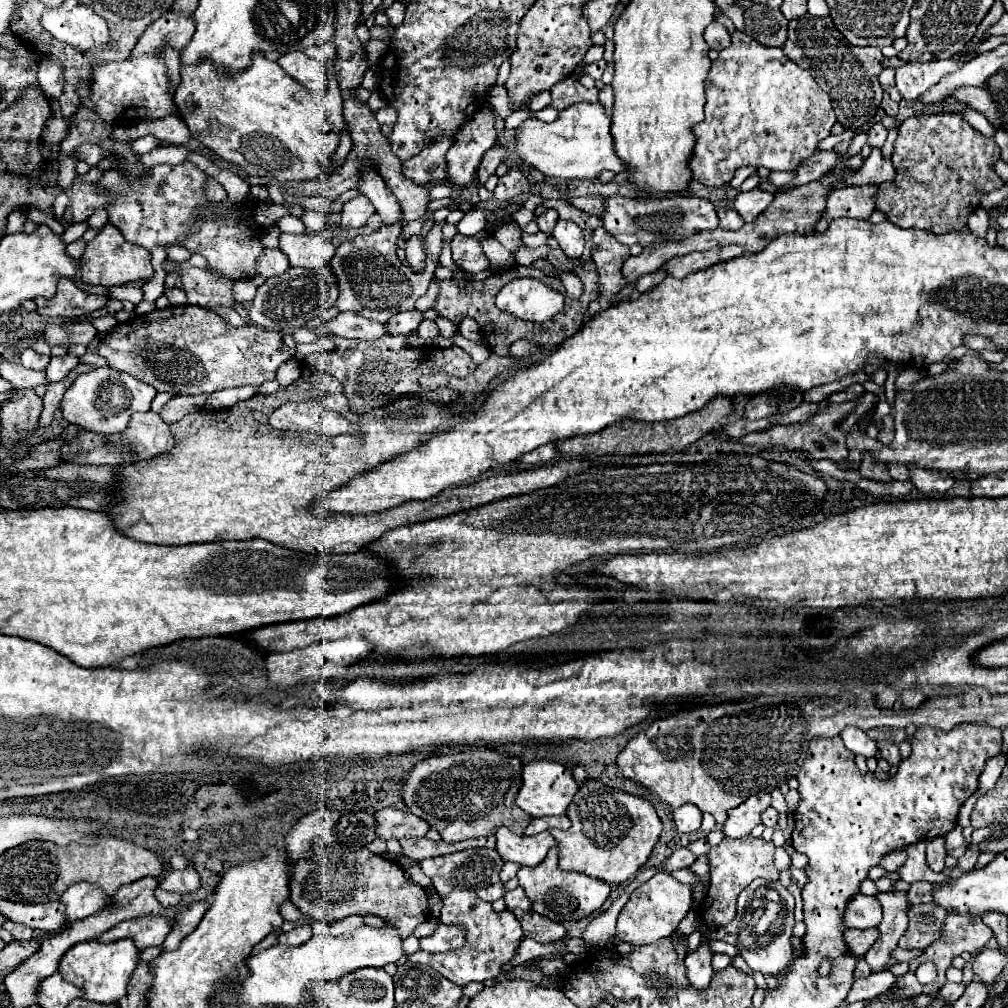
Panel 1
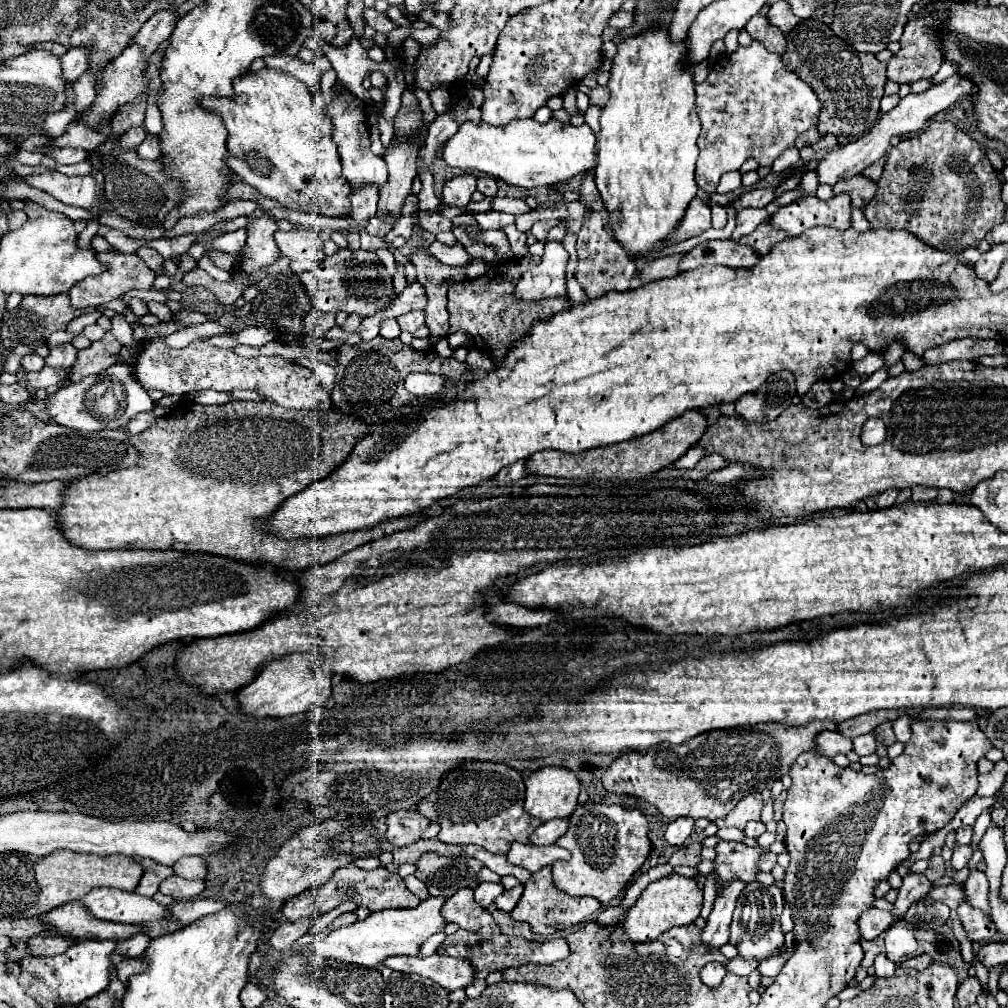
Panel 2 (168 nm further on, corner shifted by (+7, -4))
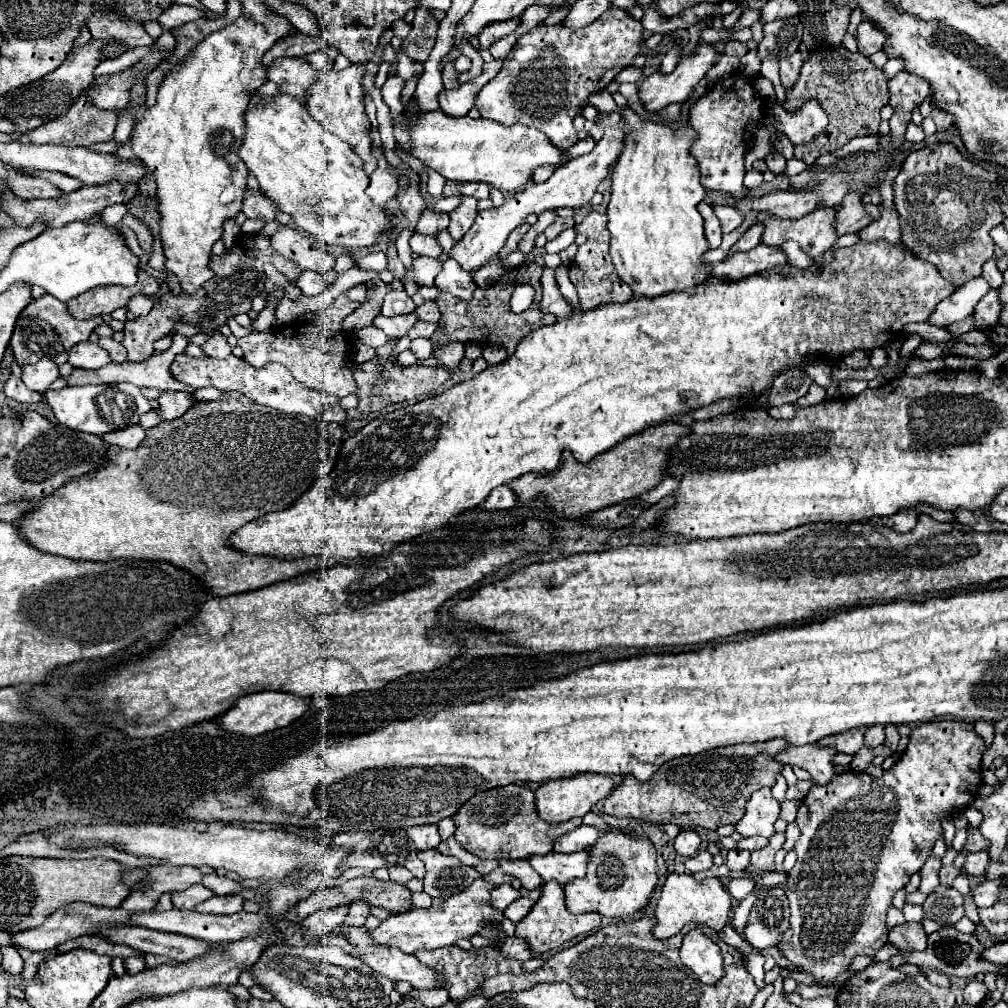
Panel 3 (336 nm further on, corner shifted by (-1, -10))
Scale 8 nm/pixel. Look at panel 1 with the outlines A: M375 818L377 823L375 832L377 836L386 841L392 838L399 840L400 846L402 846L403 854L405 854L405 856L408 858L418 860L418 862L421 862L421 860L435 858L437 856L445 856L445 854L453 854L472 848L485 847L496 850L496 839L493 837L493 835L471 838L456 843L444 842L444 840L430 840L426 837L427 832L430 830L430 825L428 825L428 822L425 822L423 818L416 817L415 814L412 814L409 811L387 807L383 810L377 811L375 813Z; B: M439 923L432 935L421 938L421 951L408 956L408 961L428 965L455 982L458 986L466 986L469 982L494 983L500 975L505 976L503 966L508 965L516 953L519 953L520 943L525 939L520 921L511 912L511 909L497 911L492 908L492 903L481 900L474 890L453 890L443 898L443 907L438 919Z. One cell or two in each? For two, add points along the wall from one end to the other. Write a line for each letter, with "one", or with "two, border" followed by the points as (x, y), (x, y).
A: two, border (425, 837), (408, 836), (403, 837), (399, 841)
B: two, border (439, 922), (460, 925), (466, 932), (464, 945), (435, 953), (421, 951)

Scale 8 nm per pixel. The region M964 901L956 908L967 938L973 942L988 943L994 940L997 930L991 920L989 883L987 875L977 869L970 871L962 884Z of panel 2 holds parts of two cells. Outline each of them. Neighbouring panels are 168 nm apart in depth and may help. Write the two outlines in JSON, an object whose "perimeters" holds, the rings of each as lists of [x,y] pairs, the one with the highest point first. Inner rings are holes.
{"perimeters":[[[[977,869],[970,871],[967,881],[962,884],[965,892],[964,901],[970,908],[977,909],[986,917],[991,915],[991,905],[989,902],[989,883],[987,875]]],[[[962,901],[956,908],[957,915],[961,919],[961,924],[967,938],[973,942],[988,943],[994,940],[997,930],[993,925],[991,917],[986,917],[977,909],[970,908],[967,902]]]]}

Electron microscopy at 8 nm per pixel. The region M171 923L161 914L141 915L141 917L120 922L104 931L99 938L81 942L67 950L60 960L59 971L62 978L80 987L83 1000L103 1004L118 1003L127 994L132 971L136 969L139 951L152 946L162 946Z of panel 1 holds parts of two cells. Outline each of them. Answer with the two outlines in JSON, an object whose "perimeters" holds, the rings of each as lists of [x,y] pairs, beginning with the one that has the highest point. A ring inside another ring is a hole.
{"perimeters":[[[[161,914],[141,915],[141,917],[120,922],[117,926],[104,931],[97,941],[107,943],[131,938],[138,951],[152,946],[162,946],[167,934],[170,933],[171,923]]],[[[131,938],[114,942],[99,942],[97,939],[81,942],[67,950],[60,960],[62,978],[80,987],[83,1000],[103,1004],[118,1003],[127,994],[132,971],[136,969],[139,951]]]]}

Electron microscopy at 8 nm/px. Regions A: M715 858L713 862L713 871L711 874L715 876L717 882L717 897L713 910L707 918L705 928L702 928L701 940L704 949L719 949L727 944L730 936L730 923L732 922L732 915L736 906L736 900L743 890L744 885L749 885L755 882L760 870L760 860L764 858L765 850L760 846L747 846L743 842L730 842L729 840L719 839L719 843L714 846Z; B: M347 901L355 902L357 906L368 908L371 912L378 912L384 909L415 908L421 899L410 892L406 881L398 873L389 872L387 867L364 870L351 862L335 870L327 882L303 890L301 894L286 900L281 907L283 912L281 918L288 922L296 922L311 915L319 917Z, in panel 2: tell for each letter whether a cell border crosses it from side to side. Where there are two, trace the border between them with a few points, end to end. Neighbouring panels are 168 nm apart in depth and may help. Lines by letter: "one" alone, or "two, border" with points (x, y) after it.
A: two, border (744, 884), (741, 881), (735, 880), (721, 893), (717, 893)
B: one

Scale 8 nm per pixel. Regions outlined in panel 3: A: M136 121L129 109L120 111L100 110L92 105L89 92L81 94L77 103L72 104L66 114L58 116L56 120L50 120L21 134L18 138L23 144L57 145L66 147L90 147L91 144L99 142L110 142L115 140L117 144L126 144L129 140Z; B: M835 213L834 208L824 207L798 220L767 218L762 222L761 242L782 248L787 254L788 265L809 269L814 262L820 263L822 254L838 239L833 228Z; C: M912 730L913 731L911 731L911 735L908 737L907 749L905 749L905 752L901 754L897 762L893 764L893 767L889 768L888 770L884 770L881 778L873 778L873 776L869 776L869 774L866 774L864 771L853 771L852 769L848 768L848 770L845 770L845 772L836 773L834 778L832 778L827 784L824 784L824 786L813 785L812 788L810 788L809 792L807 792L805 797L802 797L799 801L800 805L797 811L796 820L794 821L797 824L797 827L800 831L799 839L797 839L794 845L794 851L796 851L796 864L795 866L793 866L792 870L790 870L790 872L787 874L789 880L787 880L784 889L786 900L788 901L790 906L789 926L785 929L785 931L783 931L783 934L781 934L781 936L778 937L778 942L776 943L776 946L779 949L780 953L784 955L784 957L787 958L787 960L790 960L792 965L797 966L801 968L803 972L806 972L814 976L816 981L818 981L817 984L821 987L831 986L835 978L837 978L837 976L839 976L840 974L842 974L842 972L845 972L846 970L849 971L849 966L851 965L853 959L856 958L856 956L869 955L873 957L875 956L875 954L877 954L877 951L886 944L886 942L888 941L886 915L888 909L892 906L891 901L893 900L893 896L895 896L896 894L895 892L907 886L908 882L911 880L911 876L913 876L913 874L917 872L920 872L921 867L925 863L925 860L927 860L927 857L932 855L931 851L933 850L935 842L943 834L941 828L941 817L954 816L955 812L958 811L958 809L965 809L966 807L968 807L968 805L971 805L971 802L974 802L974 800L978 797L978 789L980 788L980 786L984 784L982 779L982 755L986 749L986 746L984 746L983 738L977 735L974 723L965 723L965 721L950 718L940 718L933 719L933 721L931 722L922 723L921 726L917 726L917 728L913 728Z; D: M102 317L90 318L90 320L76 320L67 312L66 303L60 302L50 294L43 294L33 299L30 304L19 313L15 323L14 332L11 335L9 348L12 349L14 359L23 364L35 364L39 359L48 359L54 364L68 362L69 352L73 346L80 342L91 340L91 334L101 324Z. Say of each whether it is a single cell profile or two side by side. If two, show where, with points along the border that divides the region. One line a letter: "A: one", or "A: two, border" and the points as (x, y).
A: two, border (118, 111), (117, 122), (112, 133), (114, 139)
B: two, border (779, 246), (783, 242), (793, 240), (815, 261)
C: one
D: one

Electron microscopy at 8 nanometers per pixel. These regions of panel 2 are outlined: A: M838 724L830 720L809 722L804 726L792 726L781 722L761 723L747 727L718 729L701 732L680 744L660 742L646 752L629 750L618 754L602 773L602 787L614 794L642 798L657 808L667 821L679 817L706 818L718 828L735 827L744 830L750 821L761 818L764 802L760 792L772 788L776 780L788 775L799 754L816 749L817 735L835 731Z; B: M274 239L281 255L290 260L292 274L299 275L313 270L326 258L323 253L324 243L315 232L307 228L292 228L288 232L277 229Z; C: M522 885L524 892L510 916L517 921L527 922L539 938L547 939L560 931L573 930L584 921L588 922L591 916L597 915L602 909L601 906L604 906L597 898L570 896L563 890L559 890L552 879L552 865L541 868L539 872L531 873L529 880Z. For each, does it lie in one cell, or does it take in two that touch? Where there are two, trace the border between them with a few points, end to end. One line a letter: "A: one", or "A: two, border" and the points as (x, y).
A: two, border (759, 793), (748, 793), (728, 813), (713, 821)
B: one
C: one

